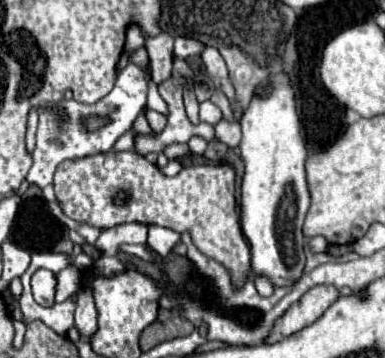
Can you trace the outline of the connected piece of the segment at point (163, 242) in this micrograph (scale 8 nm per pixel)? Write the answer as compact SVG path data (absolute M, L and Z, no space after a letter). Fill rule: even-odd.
M148 227L148 245L158 251L162 257L168 255L168 251L172 251L172 247L180 241L180 235L172 229L166 229L166 227Z

